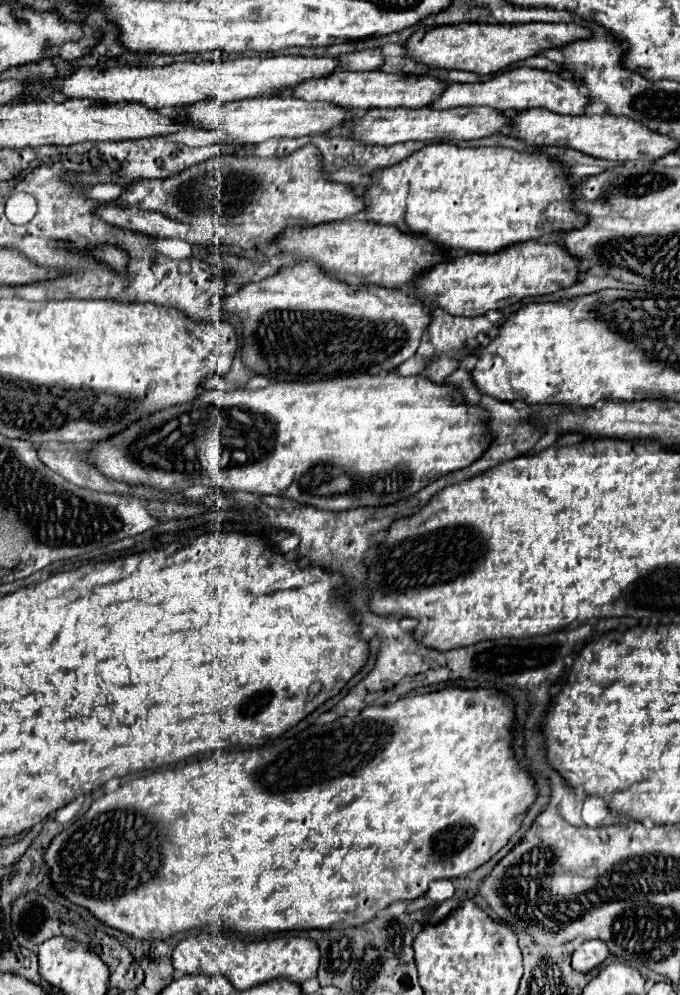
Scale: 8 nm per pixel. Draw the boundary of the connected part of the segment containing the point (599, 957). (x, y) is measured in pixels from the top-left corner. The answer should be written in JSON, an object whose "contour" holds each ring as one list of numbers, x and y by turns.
{"contour":[[600,939,584,941,580,947,576,947,576,951,572,955,572,967,580,973,586,973,586,971,598,967,608,955,610,955,610,951,604,945,604,941,600,941]]}

